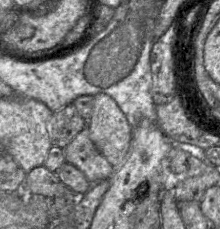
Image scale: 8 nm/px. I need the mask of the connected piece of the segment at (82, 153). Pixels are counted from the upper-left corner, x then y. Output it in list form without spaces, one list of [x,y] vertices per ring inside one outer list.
[[[87,126],[63,150],[66,162],[81,170],[90,183],[109,179],[114,172],[114,168],[90,139]]]

